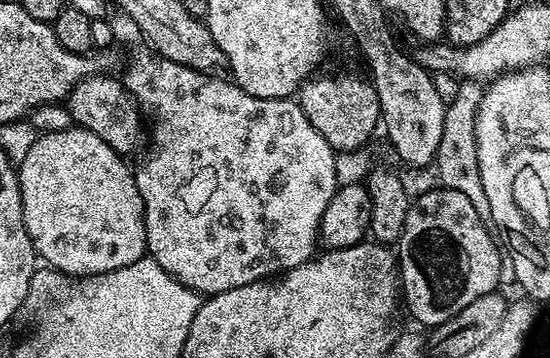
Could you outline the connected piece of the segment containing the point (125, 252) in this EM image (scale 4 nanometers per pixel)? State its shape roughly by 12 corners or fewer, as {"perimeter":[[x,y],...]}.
{"perimeter":[[79,126],[18,162],[37,257],[66,276],[145,259],[127,159]]}

